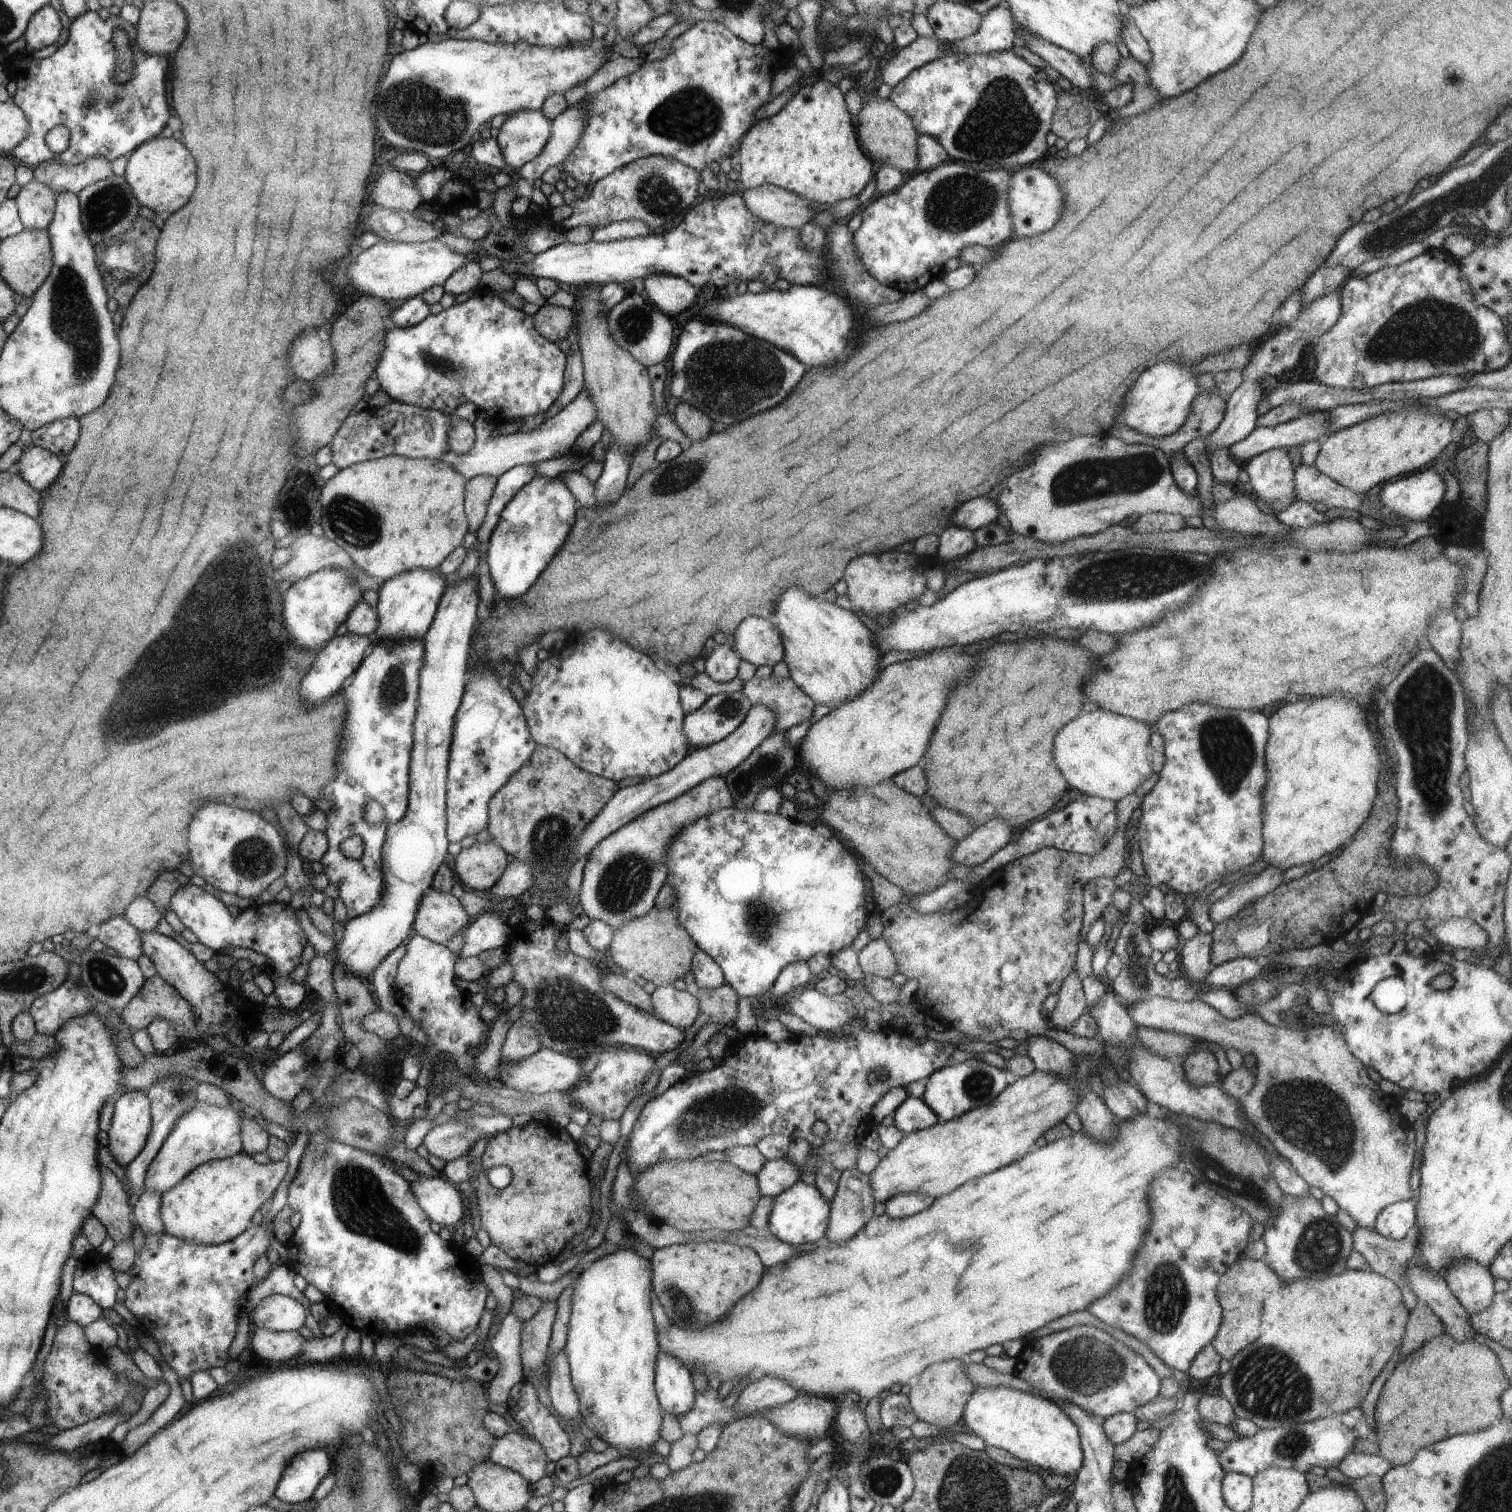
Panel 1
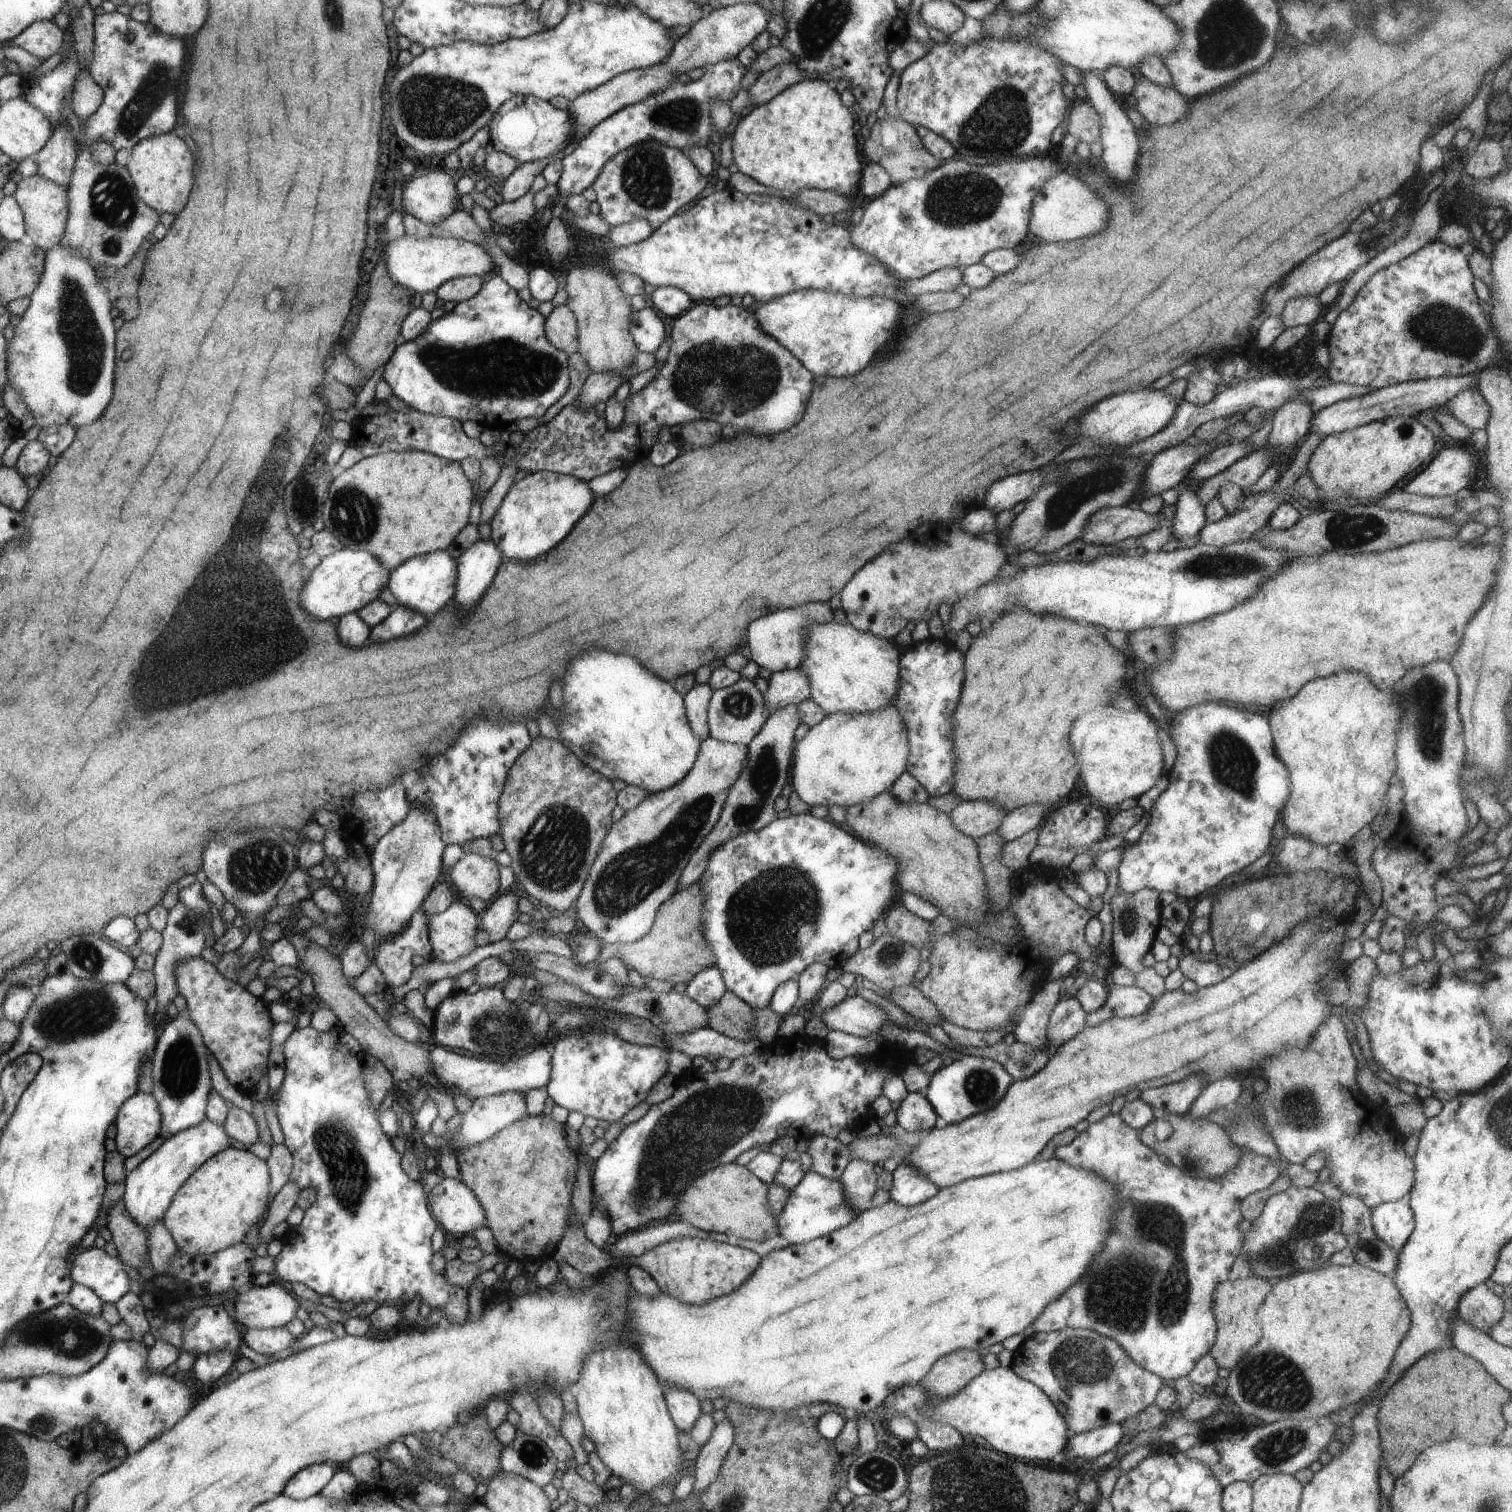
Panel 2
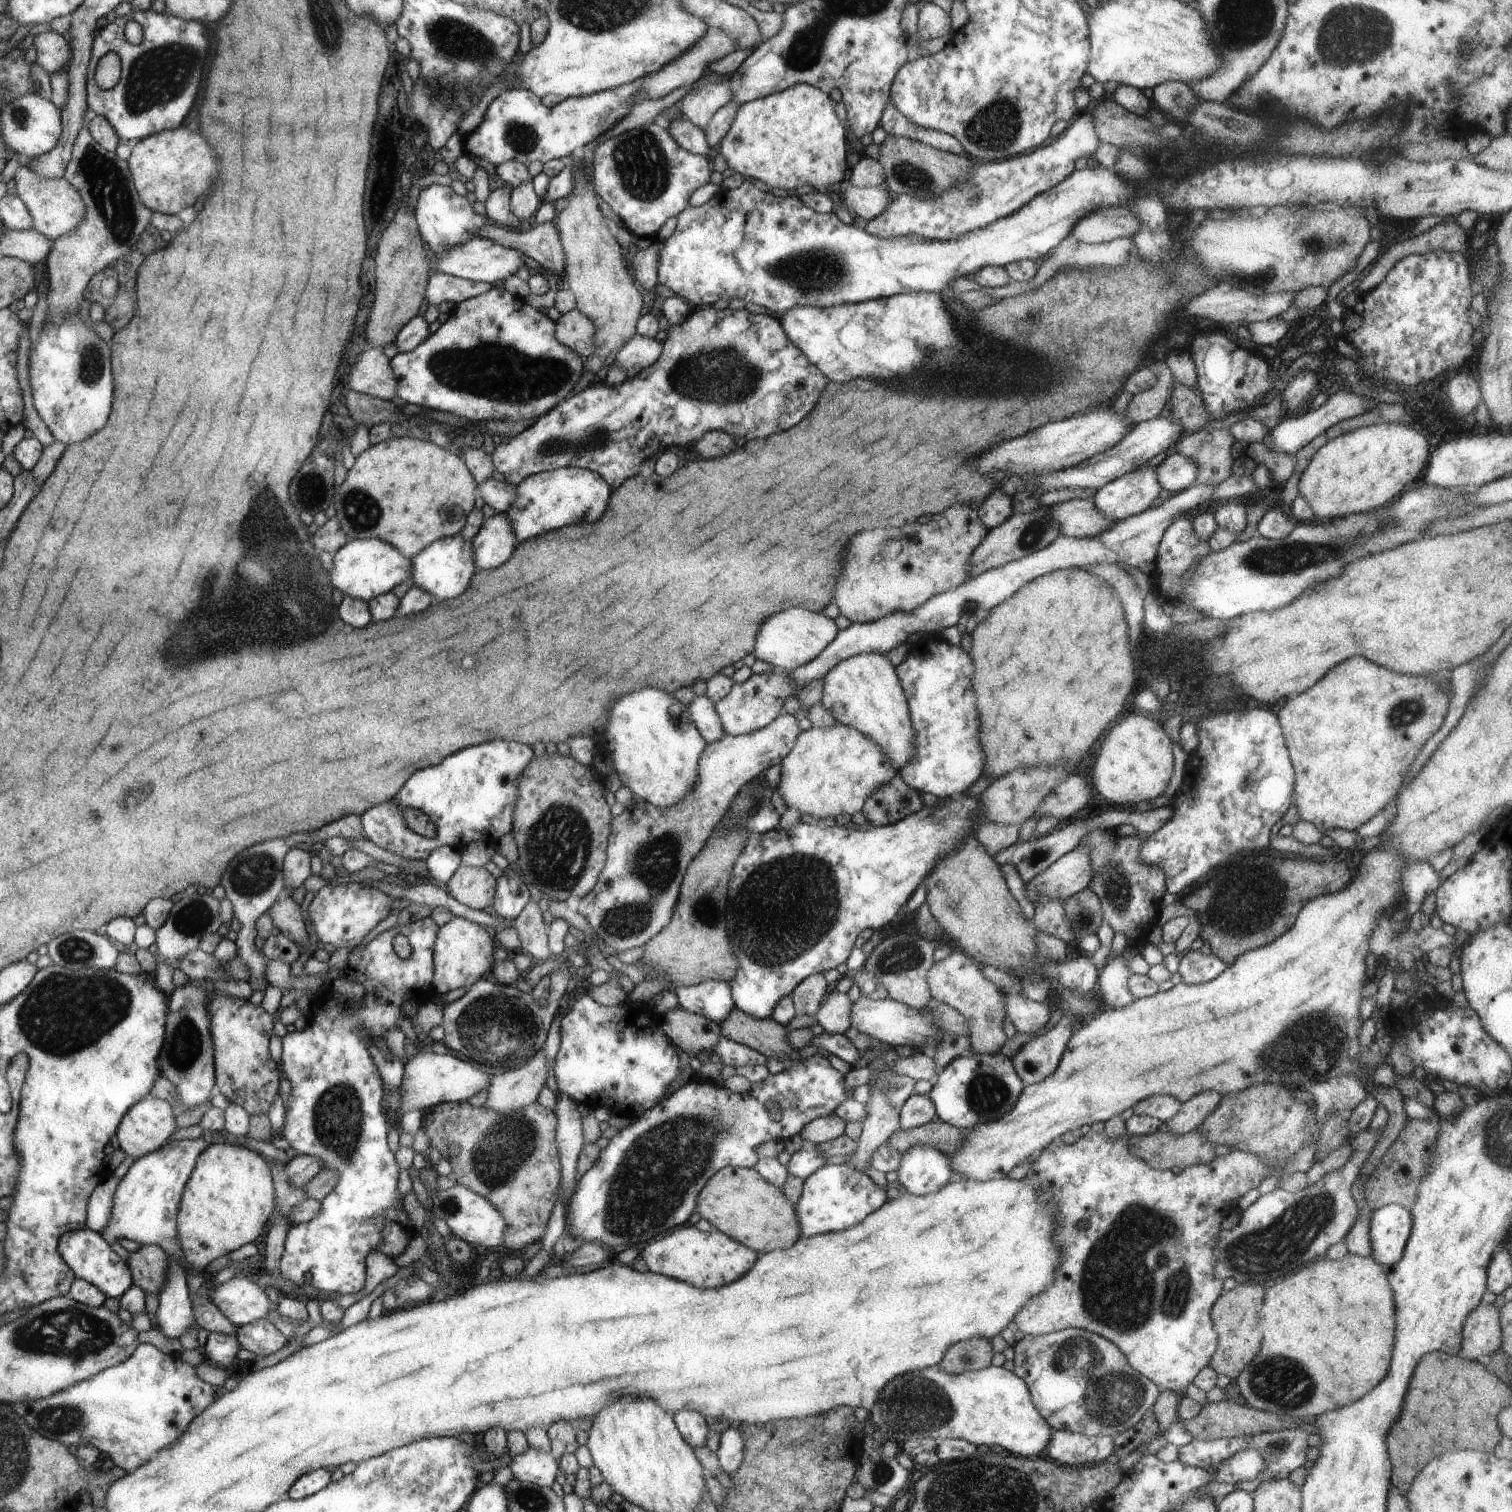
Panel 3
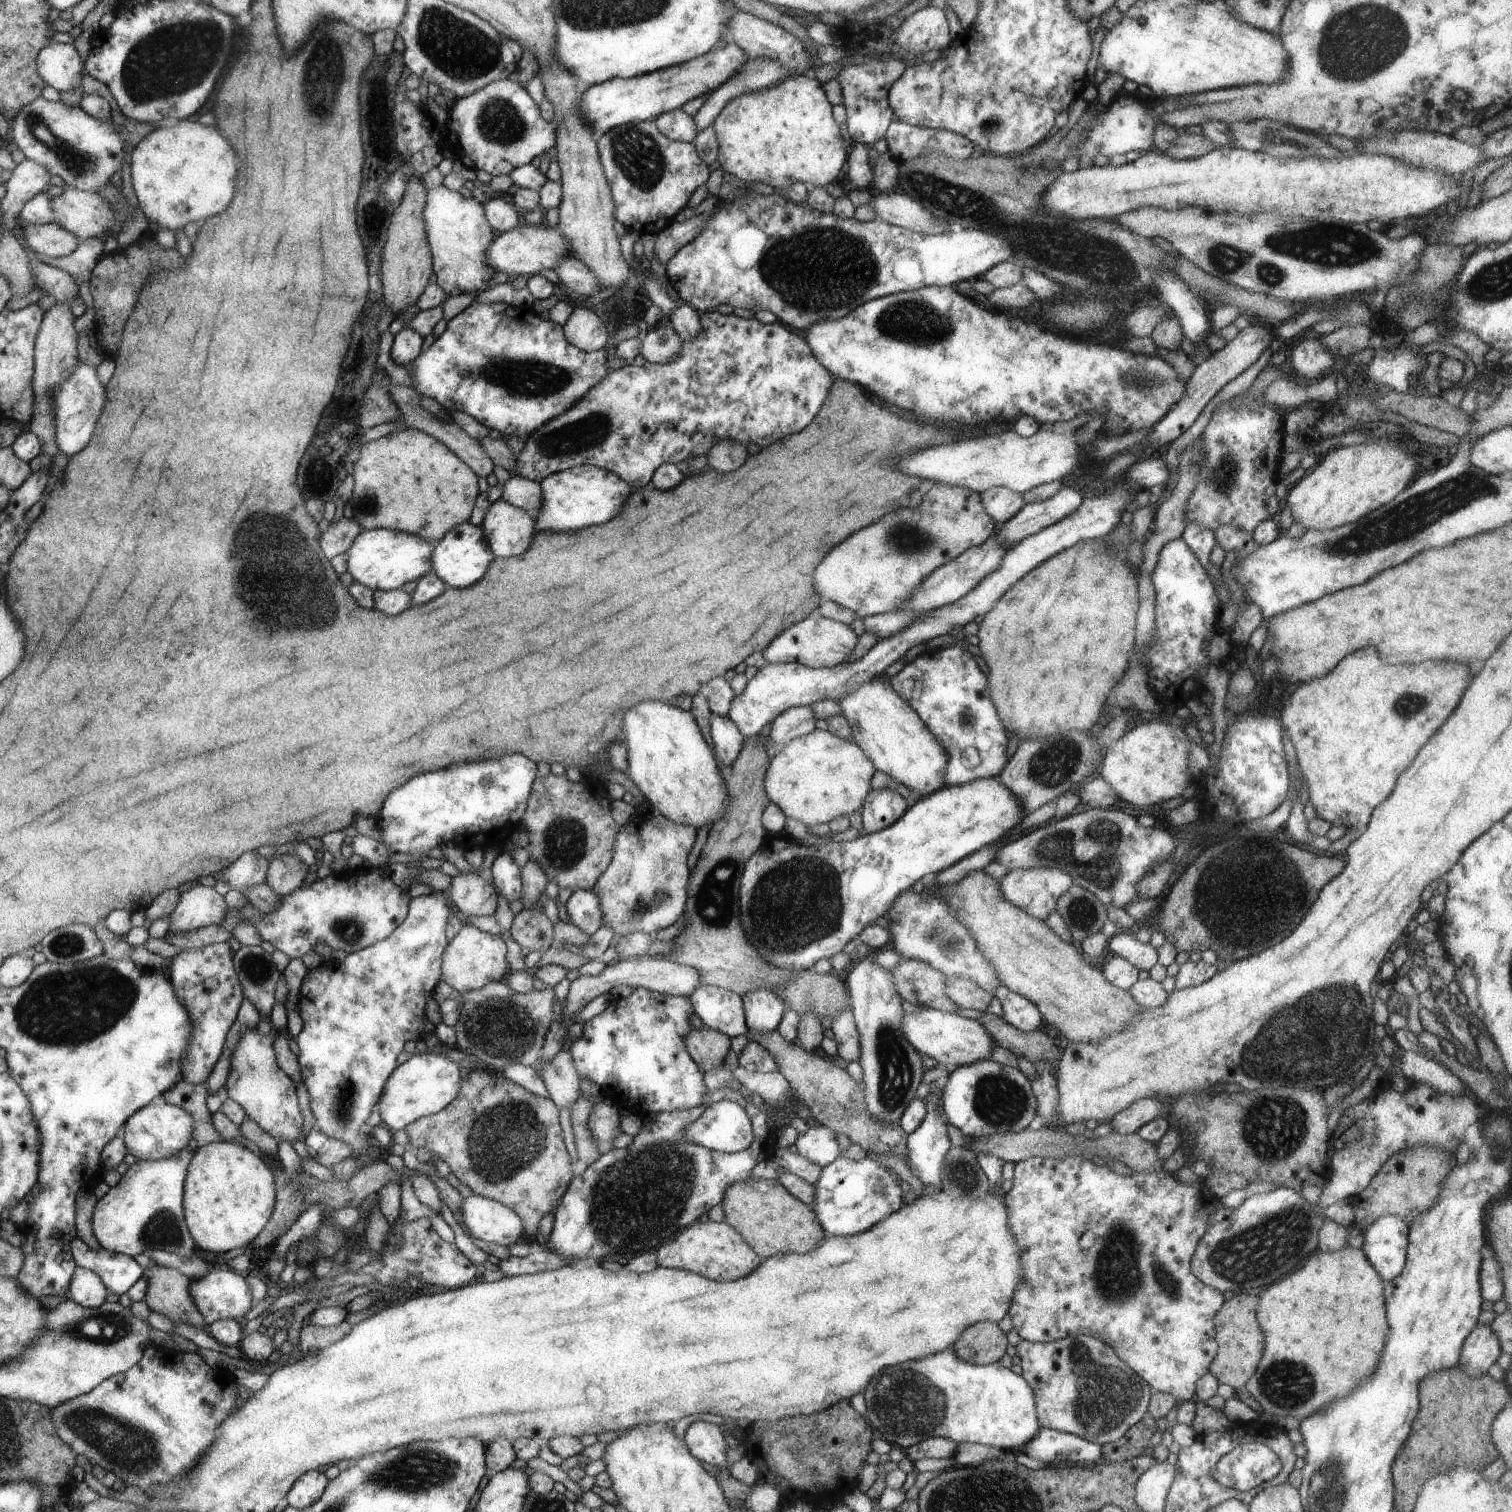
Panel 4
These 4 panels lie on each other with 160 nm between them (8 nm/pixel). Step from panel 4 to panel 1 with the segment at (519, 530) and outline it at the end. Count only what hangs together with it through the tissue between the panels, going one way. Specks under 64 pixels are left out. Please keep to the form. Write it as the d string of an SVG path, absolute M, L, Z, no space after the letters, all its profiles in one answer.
M477 573L446 586L435 622L424 636L428 642L428 662L424 662L424 674L420 674L420 714L416 714L416 750L412 750L410 764L410 808L403 819L387 828L382 854L383 899L367 913L346 920L344 938L336 944L333 952L335 962L342 963L358 976L374 971L390 951L405 943L413 934L421 901L431 889L435 874L449 854L448 752L451 752L454 716L464 694L471 640L478 621L476 612L480 606L480 591L476 576Z

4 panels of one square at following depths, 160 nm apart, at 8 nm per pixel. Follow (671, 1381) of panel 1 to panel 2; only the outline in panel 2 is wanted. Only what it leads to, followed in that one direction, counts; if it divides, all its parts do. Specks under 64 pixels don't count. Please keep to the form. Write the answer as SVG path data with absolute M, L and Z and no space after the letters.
M667 1389L666 1401L671 1417L683 1433L690 1433L695 1422L701 1416L700 1399L692 1392L684 1389Z

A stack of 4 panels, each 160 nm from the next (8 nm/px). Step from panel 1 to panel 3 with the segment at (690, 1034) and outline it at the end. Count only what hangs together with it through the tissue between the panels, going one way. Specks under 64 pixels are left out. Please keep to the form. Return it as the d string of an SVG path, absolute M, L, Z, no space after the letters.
M734 1006L720 1026L723 1036L731 1041L749 1046L769 1060L782 1060L786 1071L803 1064L803 1059L788 1040L789 1030L772 1018L758 1020Z

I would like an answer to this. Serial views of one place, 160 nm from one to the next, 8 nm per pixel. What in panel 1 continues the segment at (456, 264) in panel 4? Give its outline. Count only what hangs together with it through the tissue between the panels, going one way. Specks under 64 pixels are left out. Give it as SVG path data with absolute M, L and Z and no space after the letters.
M393 168L374 182L372 198L376 205L407 213L426 202L416 186L416 176Z

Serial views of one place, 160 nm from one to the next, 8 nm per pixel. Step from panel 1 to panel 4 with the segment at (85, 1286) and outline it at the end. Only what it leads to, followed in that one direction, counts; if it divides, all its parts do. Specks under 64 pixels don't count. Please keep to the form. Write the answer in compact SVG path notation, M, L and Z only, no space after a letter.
M79 1237L70 1240L71 1254L76 1266L96 1271L110 1292L123 1295L145 1274L145 1268L131 1256L106 1249L92 1250Z

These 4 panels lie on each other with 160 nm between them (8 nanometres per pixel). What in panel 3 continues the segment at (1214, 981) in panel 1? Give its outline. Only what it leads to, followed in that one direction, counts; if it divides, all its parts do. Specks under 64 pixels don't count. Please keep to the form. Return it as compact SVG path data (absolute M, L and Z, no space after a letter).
M1190 951L1180 958L1179 969L1181 982L1200 984L1220 976L1228 965L1213 954L1205 955L1200 951Z

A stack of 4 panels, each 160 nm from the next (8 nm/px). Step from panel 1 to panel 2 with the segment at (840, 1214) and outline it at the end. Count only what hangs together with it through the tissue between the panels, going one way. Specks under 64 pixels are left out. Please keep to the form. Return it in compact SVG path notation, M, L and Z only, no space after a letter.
M852 1158L839 1180L843 1182L847 1201L859 1210L859 1214L872 1207L871 1200L878 1186L878 1177L871 1162Z

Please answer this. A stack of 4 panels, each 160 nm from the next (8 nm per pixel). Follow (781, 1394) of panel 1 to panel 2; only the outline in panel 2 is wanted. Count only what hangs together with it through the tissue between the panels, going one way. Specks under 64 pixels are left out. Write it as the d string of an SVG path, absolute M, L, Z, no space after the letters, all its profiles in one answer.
M728 1420L716 1425L712 1436L701 1448L696 1466L691 1470L695 1480L693 1483L693 1494L699 1497L710 1486L711 1482L721 1471L726 1453L730 1450L736 1436L736 1429Z

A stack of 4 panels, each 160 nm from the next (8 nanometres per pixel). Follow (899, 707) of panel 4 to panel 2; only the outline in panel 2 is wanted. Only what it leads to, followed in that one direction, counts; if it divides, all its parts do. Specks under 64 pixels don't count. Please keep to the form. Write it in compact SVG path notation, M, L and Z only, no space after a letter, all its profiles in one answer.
M812 623L805 637L807 656L800 666L810 677L811 700L828 715L871 713L890 705L899 689L899 658L902 649L893 641L856 630L850 623Z

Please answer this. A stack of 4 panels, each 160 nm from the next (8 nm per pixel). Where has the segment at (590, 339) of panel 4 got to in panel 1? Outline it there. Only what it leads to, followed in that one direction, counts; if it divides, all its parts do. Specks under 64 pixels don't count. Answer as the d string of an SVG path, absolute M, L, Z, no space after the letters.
M546 302L533 317L540 334L546 336L552 342L568 339L575 328L575 313L568 307L549 305Z

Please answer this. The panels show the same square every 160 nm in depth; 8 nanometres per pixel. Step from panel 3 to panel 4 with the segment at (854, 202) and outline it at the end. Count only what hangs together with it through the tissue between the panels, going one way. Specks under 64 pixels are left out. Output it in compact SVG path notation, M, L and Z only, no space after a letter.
M895 190L872 196L869 203L877 219L923 235L946 235L948 228L932 211L926 210L920 201Z

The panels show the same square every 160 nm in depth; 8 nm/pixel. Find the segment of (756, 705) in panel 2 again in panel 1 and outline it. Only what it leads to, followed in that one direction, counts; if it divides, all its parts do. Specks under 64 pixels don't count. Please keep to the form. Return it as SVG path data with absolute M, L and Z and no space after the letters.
M742 691L708 697L698 710L686 714L689 746L707 747L726 738L742 724L752 705Z

